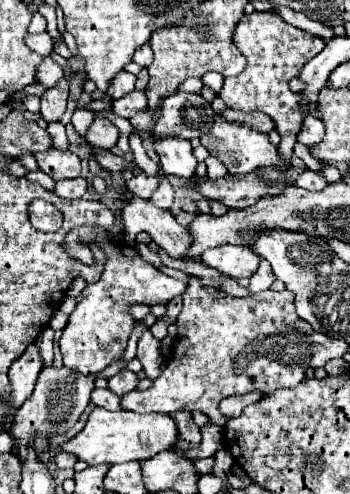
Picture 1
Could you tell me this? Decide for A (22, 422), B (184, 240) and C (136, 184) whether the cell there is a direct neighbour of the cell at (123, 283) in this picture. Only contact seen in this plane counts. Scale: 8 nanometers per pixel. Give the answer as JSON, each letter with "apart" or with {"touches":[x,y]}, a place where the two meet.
{"A":{"touches":[78,371]},"B":{"touches":[128,244]},"C":"apart"}

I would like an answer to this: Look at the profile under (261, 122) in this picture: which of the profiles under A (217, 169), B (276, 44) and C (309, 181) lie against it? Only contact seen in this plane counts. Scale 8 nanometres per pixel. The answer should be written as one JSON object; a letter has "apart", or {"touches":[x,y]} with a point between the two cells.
{"A":"apart","B":{"touches":[253,112]},"C":"apart"}

